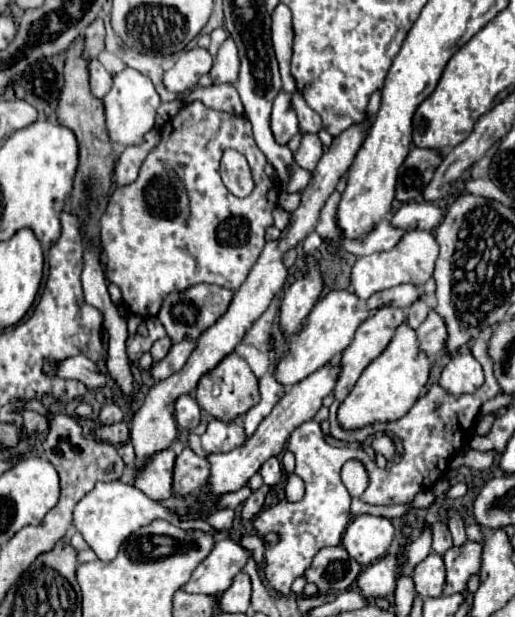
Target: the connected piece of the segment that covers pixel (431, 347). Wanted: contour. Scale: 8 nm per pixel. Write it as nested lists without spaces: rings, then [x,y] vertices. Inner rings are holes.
[[[431,309],[429,317],[421,323],[421,327],[417,329],[417,339],[419,339],[419,347],[423,347],[423,353],[429,357],[433,363],[430,379],[426,384],[428,391],[435,383],[438,382],[439,376],[450,361],[450,356],[445,354],[445,339],[447,339],[447,329],[443,319]],[[436,359],[436,366],[434,360]],[[434,376],[434,377],[433,377]]]

